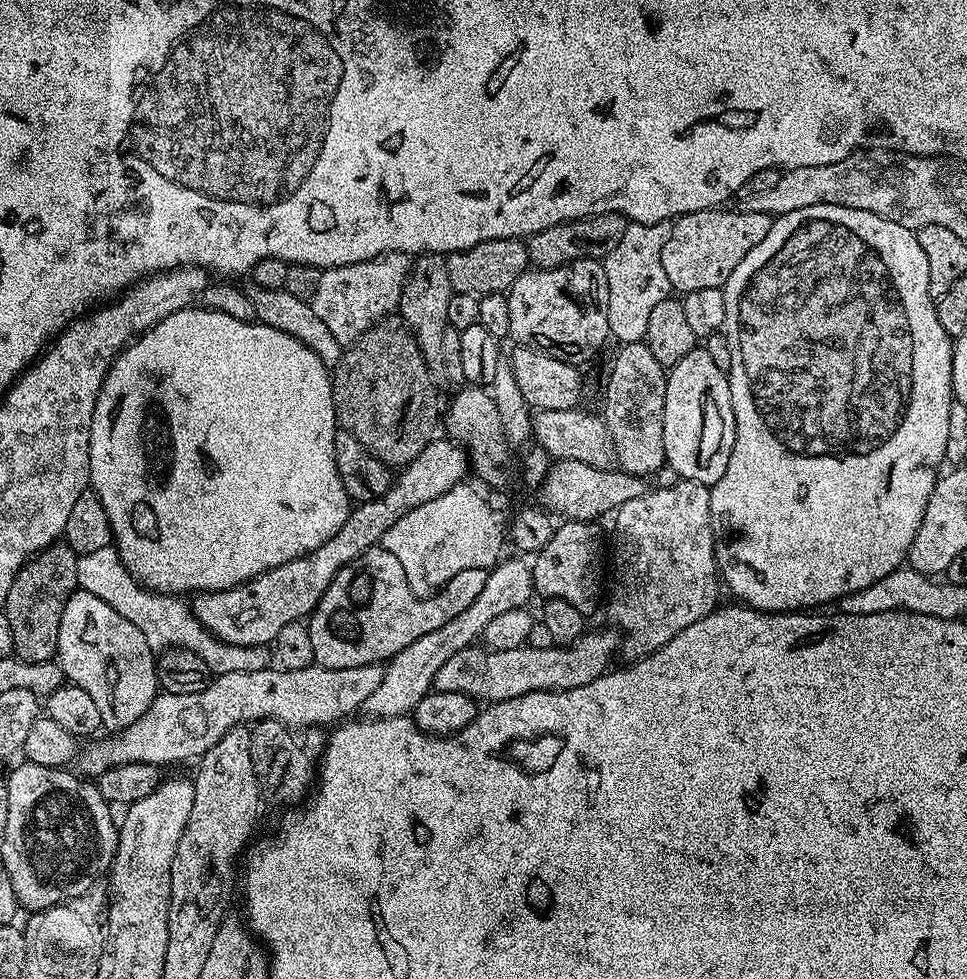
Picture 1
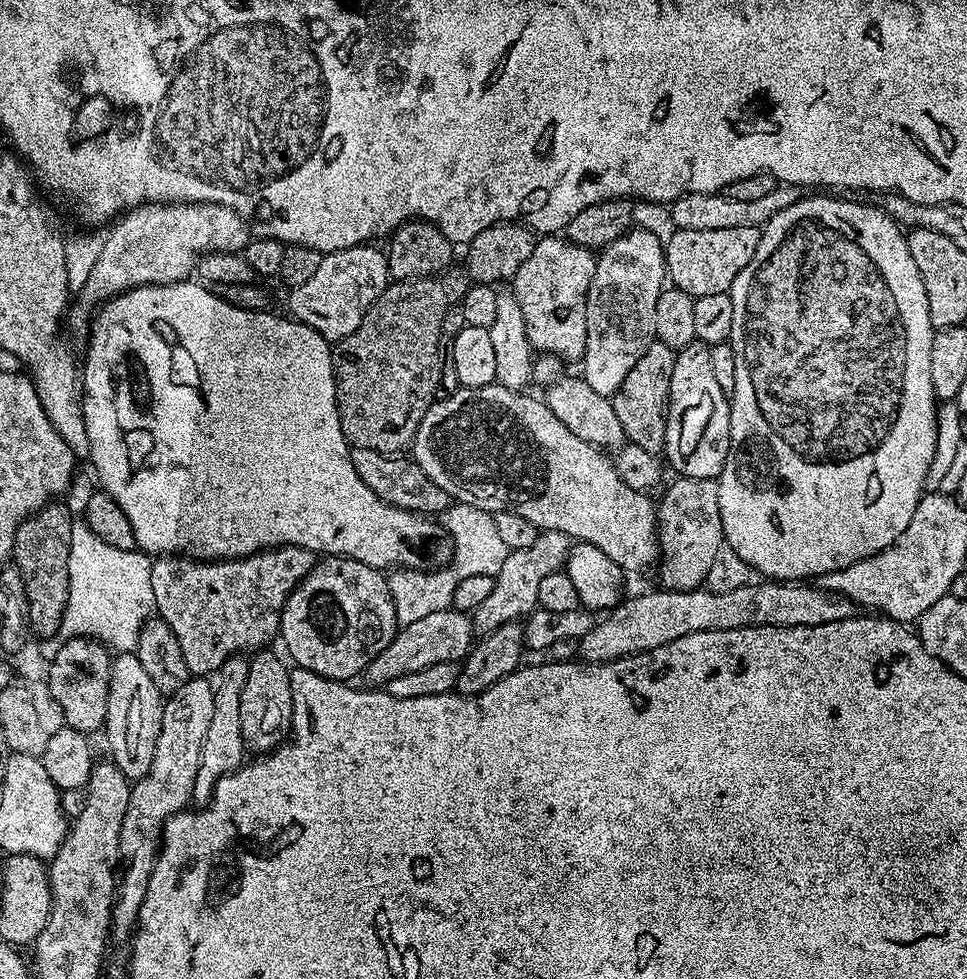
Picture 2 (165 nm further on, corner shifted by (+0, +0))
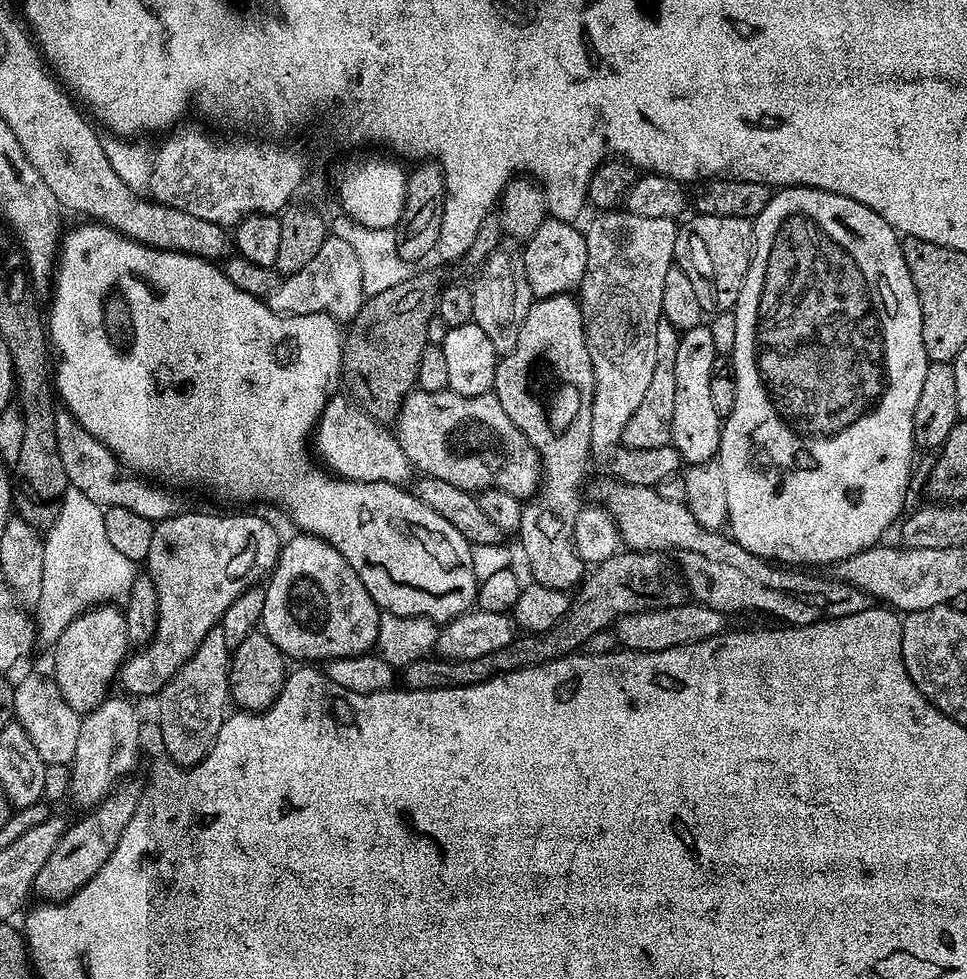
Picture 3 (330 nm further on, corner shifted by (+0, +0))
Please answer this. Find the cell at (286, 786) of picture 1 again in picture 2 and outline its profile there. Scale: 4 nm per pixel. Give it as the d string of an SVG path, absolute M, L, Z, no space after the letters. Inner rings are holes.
M260 650L248 660L246 686L242 686L241 721L245 749L252 754L267 754L280 747L292 726L292 695L290 694L289 665L279 660L272 650Z

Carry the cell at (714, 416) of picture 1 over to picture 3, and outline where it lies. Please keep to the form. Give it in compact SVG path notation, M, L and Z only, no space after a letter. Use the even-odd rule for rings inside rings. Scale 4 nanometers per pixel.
M707 323L694 326L680 334L678 355L674 358L674 422L672 423L673 449L688 464L701 464L713 459L720 450L720 429L722 418L714 410L710 398L710 378L714 362L718 358L714 337Z

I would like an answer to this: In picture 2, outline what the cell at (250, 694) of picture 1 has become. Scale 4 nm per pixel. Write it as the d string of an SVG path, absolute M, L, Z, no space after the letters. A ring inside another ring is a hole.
M456 609L431 613L420 621L403 625L391 643L376 655L362 673L365 685L370 688L387 687L390 680L429 668L434 664L458 662L465 659L473 647L476 638L471 617Z

